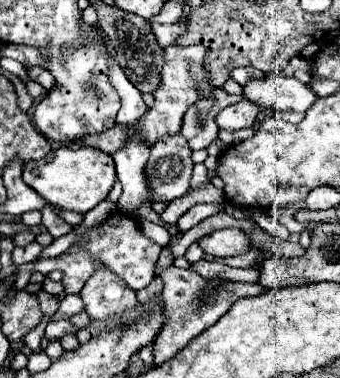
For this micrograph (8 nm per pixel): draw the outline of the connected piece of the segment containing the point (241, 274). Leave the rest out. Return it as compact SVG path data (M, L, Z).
M247 267L247 269L231 269L231 277L235 277L235 281L245 281L245 283L257 283L259 271L255 267Z

